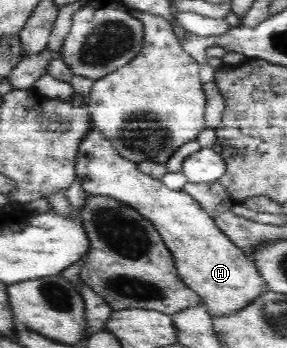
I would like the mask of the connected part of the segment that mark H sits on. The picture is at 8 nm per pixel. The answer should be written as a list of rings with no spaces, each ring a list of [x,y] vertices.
[[[93,125],[79,147],[76,166],[75,177],[86,192],[116,198],[156,227],[173,254],[174,265],[183,283],[200,296],[211,316],[236,314],[260,294],[268,292],[268,285],[254,261],[222,232],[194,197],[184,190],[170,190],[161,180],[138,170],[137,163],[119,156],[111,142]]]

